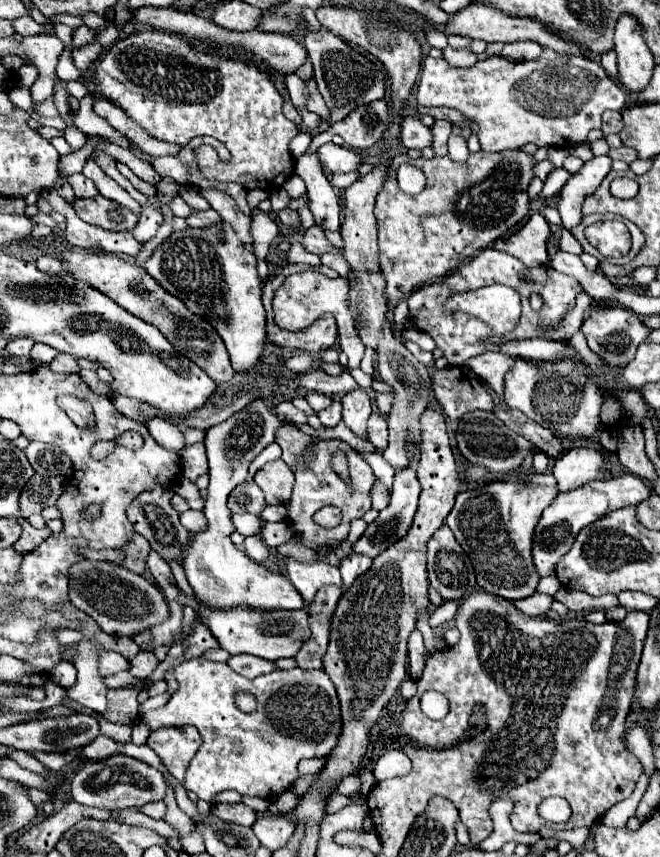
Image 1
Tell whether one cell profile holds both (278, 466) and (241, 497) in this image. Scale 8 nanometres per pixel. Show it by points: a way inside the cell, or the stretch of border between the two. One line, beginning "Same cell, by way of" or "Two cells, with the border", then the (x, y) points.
Two cells, with the border (253, 481), (261, 489), (263, 489), (267, 505)

